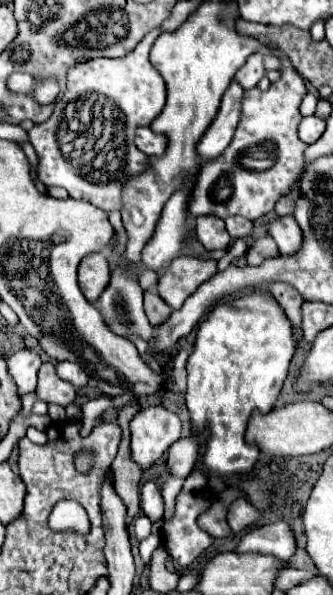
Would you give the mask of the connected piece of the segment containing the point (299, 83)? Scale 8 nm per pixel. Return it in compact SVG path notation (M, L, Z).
M256 37L264 47L270 49L274 57L280 59L280 79L276 83L270 83L268 91L260 91L258 87L252 87L244 93L242 99L242 119L236 129L236 135L232 143L222 153L224 157L224 173L218 177L216 183L198 183L194 189L194 197L190 203L190 215L214 215L220 219L226 219L230 215L242 215L250 221L264 217L274 211L274 205L282 195L290 191L290 187L296 183L298 175L302 173L304 163L304 151L306 143L298 137L298 125L300 125L300 103L304 95L308 93L306 81L298 71L292 67L292 63L286 59L278 47L268 41L266 37Z

